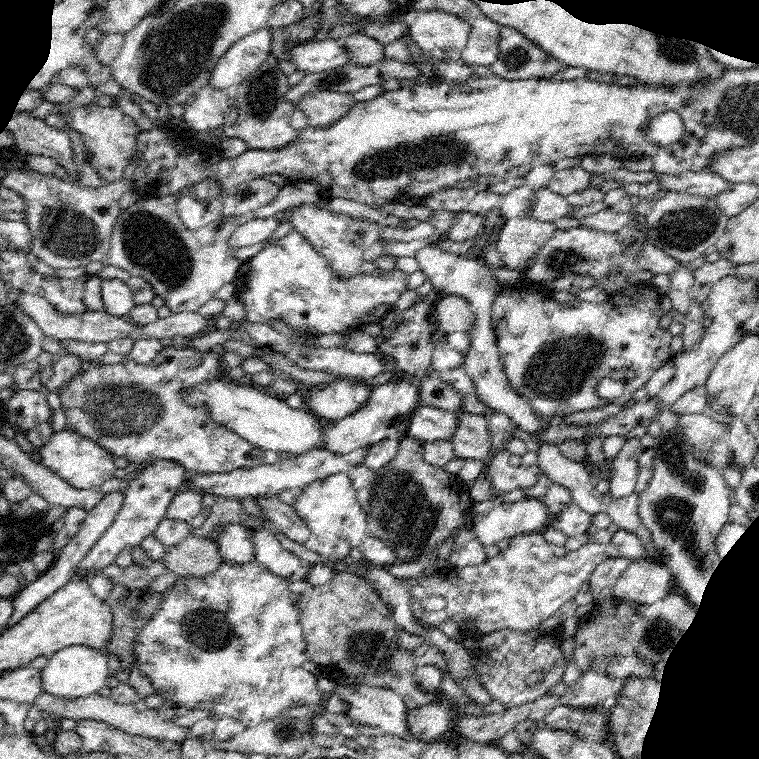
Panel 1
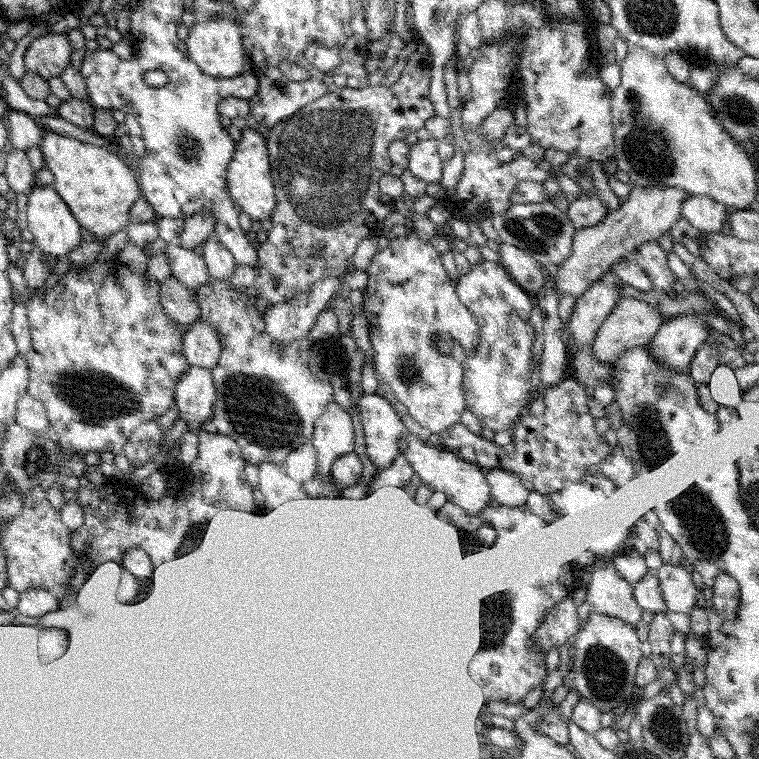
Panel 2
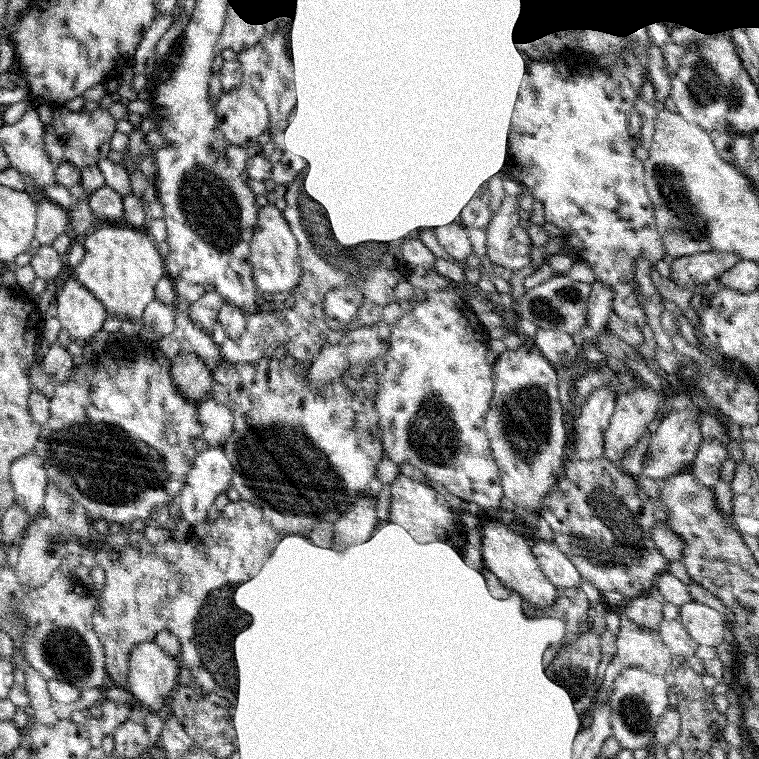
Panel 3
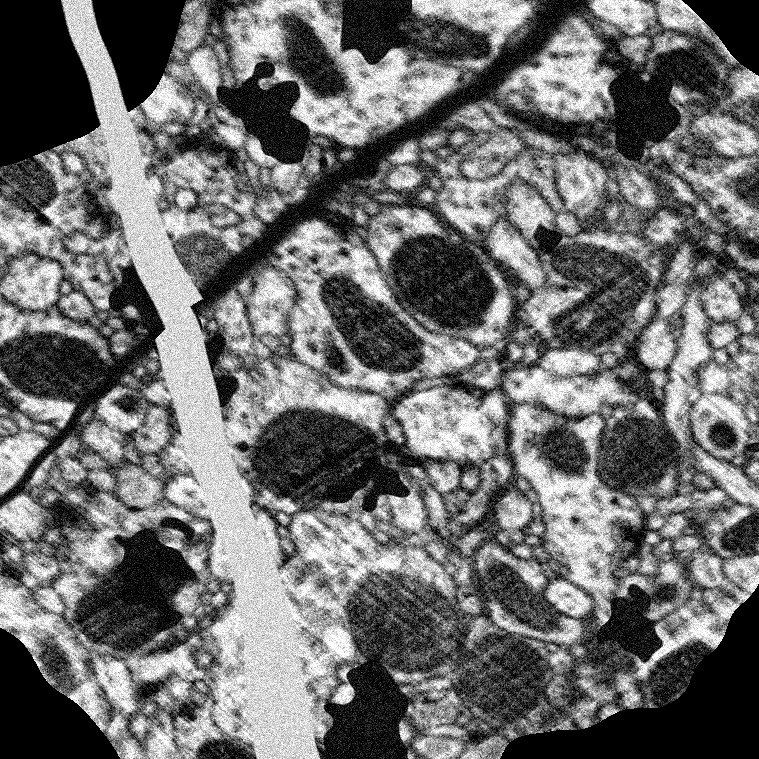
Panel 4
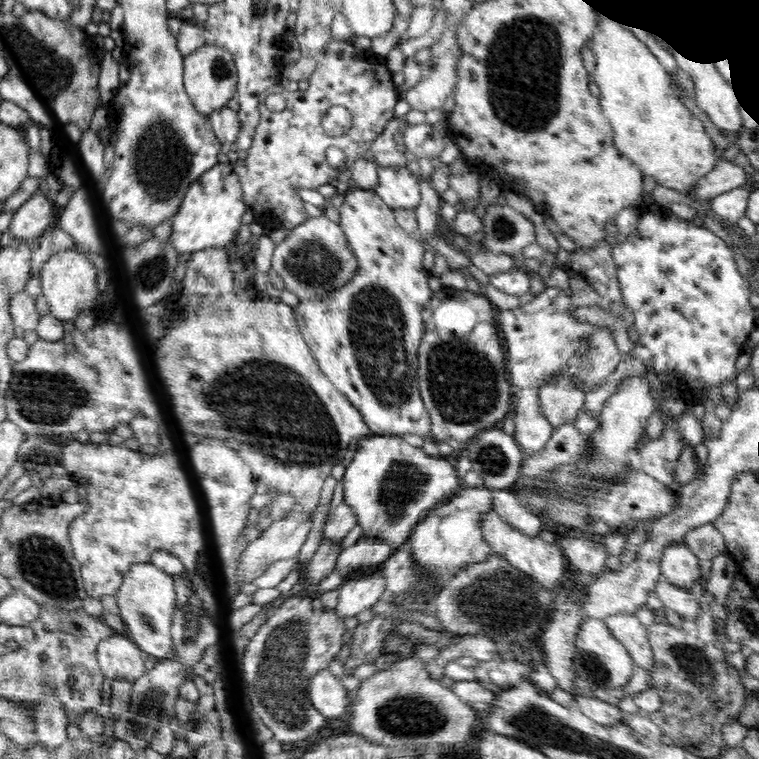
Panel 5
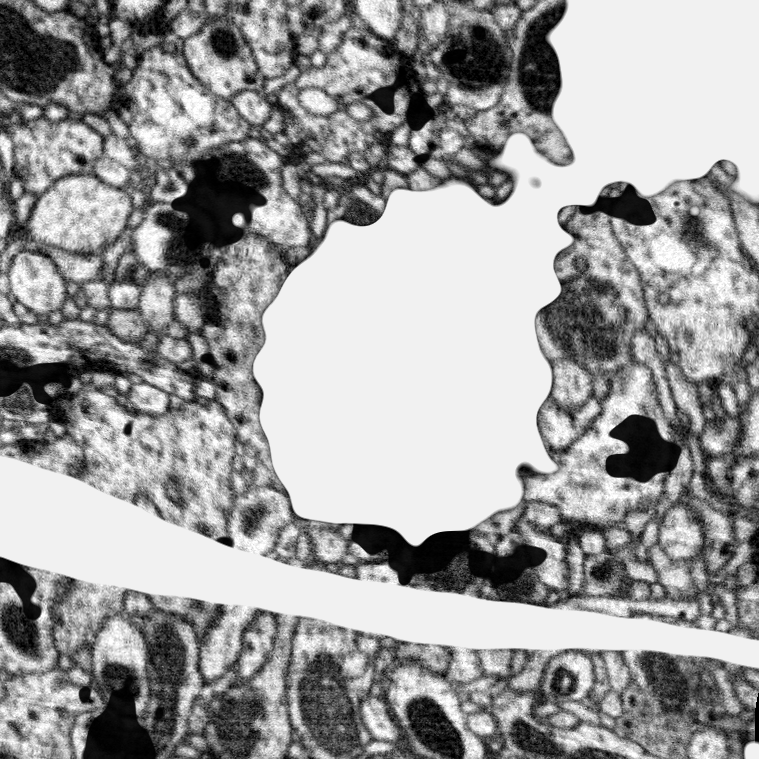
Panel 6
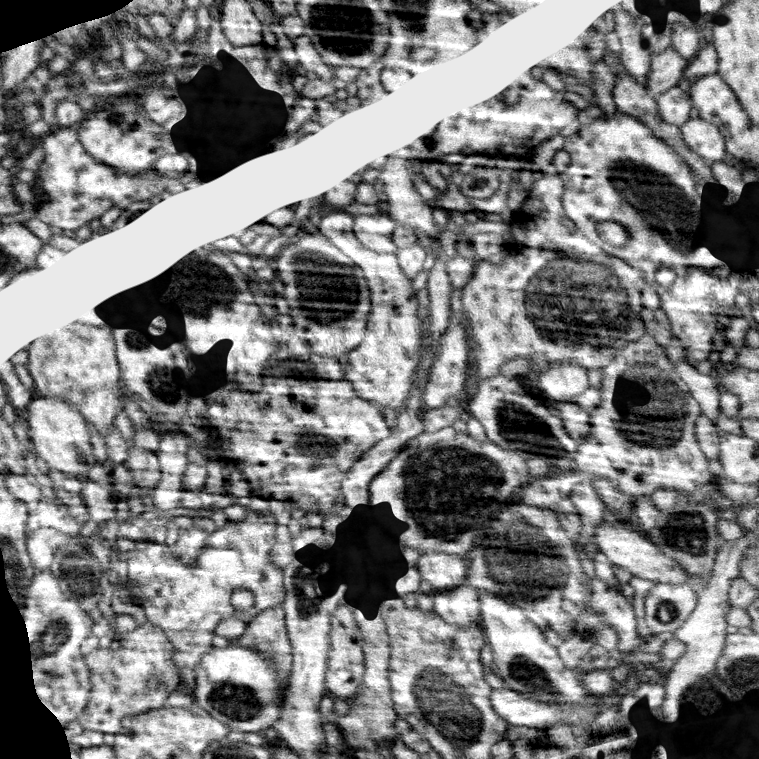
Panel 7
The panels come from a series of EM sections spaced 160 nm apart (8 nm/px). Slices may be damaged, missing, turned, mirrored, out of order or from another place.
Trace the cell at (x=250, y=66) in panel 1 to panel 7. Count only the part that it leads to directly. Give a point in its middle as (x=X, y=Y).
(x=675, y=107)

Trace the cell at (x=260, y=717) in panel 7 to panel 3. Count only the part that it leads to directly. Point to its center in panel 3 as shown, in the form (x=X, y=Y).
(x=154, y=676)

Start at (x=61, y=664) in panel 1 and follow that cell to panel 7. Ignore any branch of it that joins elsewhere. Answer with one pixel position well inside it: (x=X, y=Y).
(x=60, y=435)

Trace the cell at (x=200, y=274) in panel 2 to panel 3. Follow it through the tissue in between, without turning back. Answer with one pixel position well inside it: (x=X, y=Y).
(x=191, y=338)

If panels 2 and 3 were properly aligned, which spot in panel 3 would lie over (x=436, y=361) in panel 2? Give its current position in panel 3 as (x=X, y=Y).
(x=467, y=432)

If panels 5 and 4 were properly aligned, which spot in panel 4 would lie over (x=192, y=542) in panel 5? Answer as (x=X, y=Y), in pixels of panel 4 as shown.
(x=348, y=636)

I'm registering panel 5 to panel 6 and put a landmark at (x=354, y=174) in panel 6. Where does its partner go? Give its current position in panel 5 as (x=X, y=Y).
(x=318, y=189)

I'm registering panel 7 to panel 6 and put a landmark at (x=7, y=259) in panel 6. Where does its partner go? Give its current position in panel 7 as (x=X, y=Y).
(x=18, y=411)

